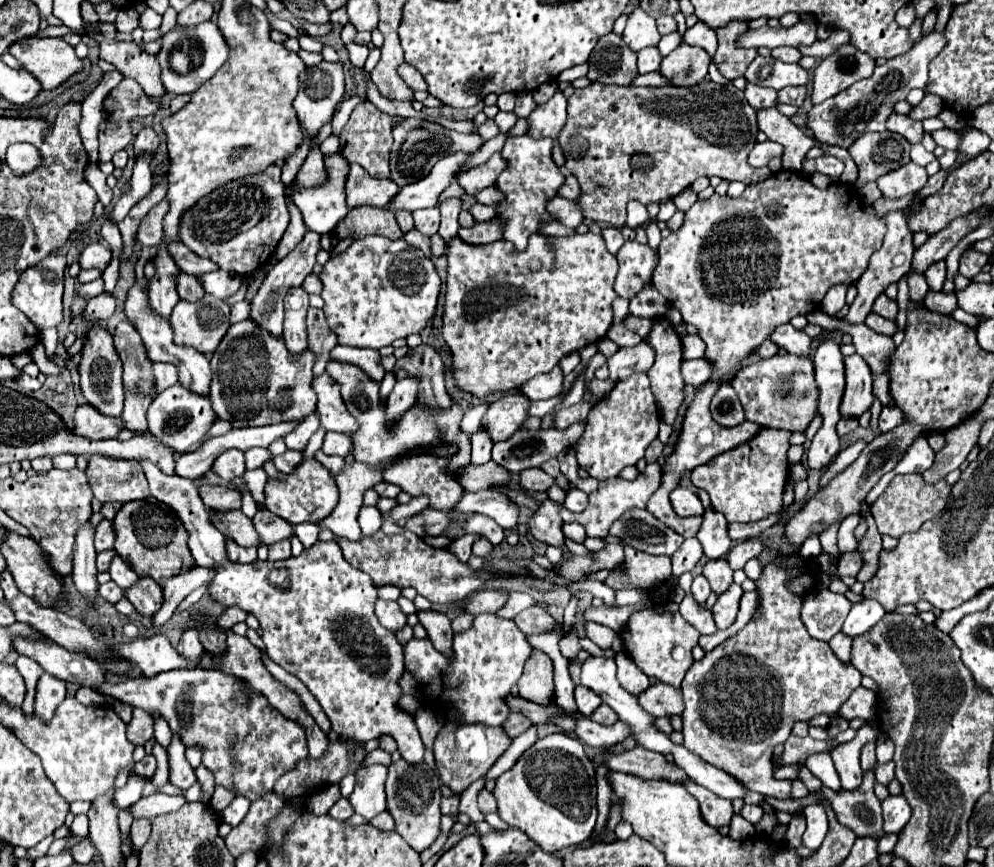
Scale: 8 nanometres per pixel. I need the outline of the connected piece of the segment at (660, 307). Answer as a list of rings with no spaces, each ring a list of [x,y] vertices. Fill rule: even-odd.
[[[647,285],[637,297],[631,299],[629,303],[629,311],[635,317],[647,317],[647,319],[655,319],[655,317],[663,317],[667,311],[669,303],[665,303],[663,295],[657,293],[657,289],[653,289],[651,285]]]

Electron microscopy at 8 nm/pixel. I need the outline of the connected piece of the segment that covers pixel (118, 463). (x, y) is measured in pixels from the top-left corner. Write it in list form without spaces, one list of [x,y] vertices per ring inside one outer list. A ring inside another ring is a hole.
[[[93,455],[85,473],[95,499],[101,503],[127,503],[149,497],[149,487],[139,461]]]

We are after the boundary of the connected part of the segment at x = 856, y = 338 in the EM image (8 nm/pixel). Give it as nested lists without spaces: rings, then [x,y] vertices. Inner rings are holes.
[[[837,319],[837,329],[843,333],[849,333],[853,337],[853,345],[857,353],[869,363],[871,373],[883,375],[889,369],[891,353],[895,351],[895,343],[889,335],[881,335],[871,331],[865,323],[859,325],[845,325]]]

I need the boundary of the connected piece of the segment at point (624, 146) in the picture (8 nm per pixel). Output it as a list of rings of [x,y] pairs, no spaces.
[[[709,79],[693,87],[609,87],[605,83],[591,83],[585,89],[575,89],[567,103],[565,131],[561,131],[557,141],[565,155],[565,167],[579,181],[581,195],[577,205],[585,219],[621,229],[625,225],[625,205],[631,199],[643,205],[673,199],[697,177],[717,175],[751,185],[771,175],[769,169],[757,169],[747,163],[759,131],[757,117],[743,91],[733,85],[717,85]]]

